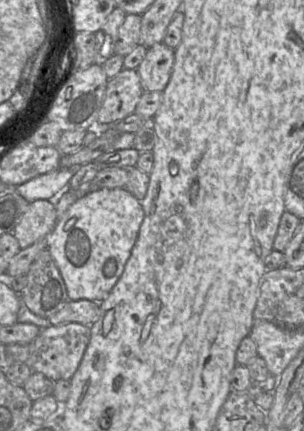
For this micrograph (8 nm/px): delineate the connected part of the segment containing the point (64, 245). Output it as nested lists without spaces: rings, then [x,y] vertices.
[[[126,188],[89,192],[58,218],[46,237],[46,248],[65,282],[69,300],[101,302],[108,296],[123,273],[143,219],[141,201]]]

